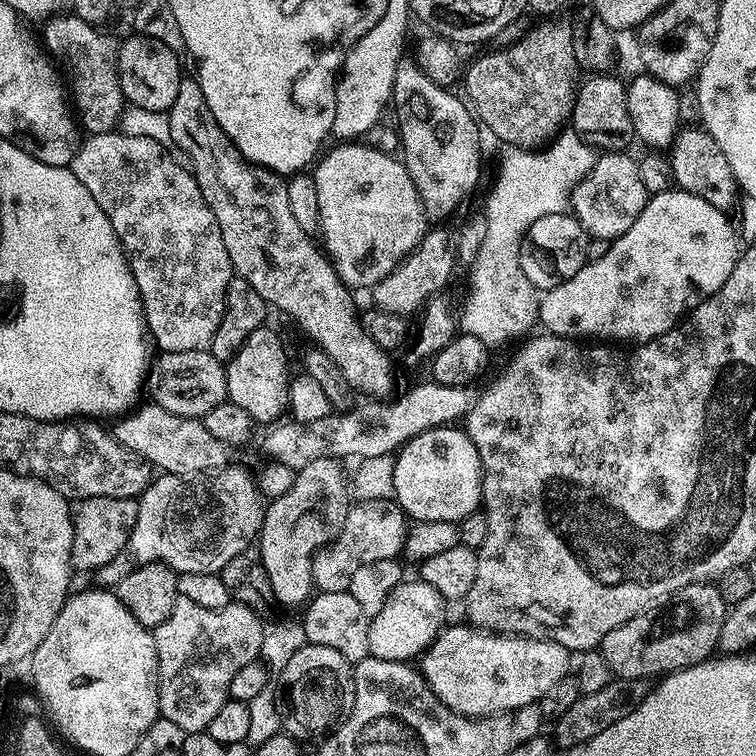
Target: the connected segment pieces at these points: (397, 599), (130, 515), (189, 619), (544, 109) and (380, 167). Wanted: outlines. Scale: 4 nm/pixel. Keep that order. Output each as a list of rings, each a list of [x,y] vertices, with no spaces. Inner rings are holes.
[[[415,580],[401,581],[391,592],[391,598],[378,615],[369,623],[369,655],[382,658],[384,661],[411,661],[419,657],[440,634],[444,621],[445,599],[428,583]]]
[[[86,498],[71,503],[71,562],[75,571],[92,574],[118,557],[137,521],[137,506],[136,500],[120,498]]]
[[[176,597],[174,610],[170,610],[170,618],[154,629],[156,637],[156,653],[158,654],[158,706],[160,716],[174,722],[186,734],[205,731],[210,722],[217,717],[218,710],[230,699],[230,681],[234,674],[254,662],[262,650],[263,634],[266,627],[261,613],[237,602],[222,606],[218,610],[209,610],[206,606],[197,606],[190,598]]]
[[[540,22],[537,28],[530,29],[521,40],[514,41],[509,48],[500,48],[497,52],[488,52],[485,56],[478,57],[469,68],[467,65],[463,73],[462,85],[464,84],[465,92],[463,95],[476,119],[480,124],[490,126],[497,141],[505,140],[503,142],[505,145],[535,149],[553,137],[561,127],[559,124],[563,120],[565,123],[572,115],[572,101],[576,99],[578,87],[578,79],[576,80],[578,67],[574,56],[572,25],[568,22],[552,23],[556,22]]]
[[[340,142],[323,153],[315,165],[314,177],[318,192],[318,209],[321,215],[320,231],[327,253],[336,265],[340,279],[353,289],[371,289],[398,262],[402,262],[418,246],[418,242],[430,227],[429,217],[425,215],[420,201],[419,190],[408,177],[407,168],[402,159],[393,153],[371,148],[365,142]],[[400,204],[408,204],[408,212],[404,212],[404,220],[396,216],[400,212]],[[400,224],[404,224],[404,244],[400,244]]]

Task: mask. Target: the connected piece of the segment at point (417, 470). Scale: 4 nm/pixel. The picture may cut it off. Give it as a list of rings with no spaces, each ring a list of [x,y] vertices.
[[[445,426],[426,430],[415,436],[413,440],[407,440],[404,447],[399,449],[394,456],[394,478],[392,479],[394,499],[413,521],[442,522],[451,520],[459,522],[466,519],[471,512],[477,511],[481,507],[481,479],[480,455],[472,439],[468,437],[467,431],[460,426]]]

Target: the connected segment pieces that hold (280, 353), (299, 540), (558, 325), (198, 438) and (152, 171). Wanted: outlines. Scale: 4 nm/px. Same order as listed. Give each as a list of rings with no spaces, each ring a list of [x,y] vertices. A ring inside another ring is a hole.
[[[271,326],[254,330],[246,342],[234,354],[234,358],[226,364],[226,390],[230,402],[236,403],[236,398],[246,398],[246,414],[257,425],[271,426],[285,415],[288,406],[288,352],[284,349],[284,340]]]
[[[329,456],[318,458],[318,462],[299,469],[292,476],[293,485],[290,486],[290,490],[273,499],[264,509],[264,521],[260,523],[258,537],[258,559],[268,575],[270,590],[276,604],[303,605],[313,595],[312,562],[321,549],[327,548],[336,539],[348,517],[350,488],[348,484],[344,485],[344,472],[340,466],[340,460],[331,460]]]
[[[669,190],[649,195],[642,214],[638,214],[638,218],[634,218],[634,226],[630,226],[630,230],[626,230],[626,234],[622,234],[617,240],[612,241],[610,250],[606,250],[604,257],[597,260],[588,260],[573,277],[545,291],[539,297],[538,320],[542,328],[544,324],[543,331],[554,336],[591,338],[596,342],[629,340],[629,345],[632,346],[646,344],[649,340],[656,340],[662,334],[666,334],[671,328],[675,328],[677,324],[685,319],[689,310],[697,308],[706,298],[713,296],[726,282],[726,278],[730,278],[730,270],[734,270],[738,255],[738,247],[736,248],[736,244],[738,245],[738,232],[733,221],[732,224],[728,221],[728,215],[729,213],[725,209],[710,206],[710,202],[706,202],[706,198],[698,198],[694,194],[683,190]]]
[[[151,402],[139,408],[119,417],[112,427],[112,435],[124,448],[138,453],[155,469],[167,475],[189,476],[227,465],[227,445],[206,430],[201,419],[170,414]]]
[[[119,130],[115,132],[103,132],[97,136],[89,135],[88,141],[81,143],[76,149],[70,165],[72,173],[94,194],[94,202],[102,206],[106,218],[110,218],[110,226],[114,226],[114,234],[120,240],[124,248],[124,254],[128,257],[128,265],[134,274],[134,282],[140,291],[140,305],[144,307],[144,323],[147,335],[153,345],[157,344],[160,352],[177,352],[178,350],[205,350],[211,345],[214,338],[214,330],[218,330],[218,322],[224,313],[224,291],[233,276],[230,254],[226,254],[226,242],[222,242],[222,230],[218,230],[218,222],[211,212],[210,206],[206,206],[206,198],[202,198],[202,190],[198,190],[196,177],[183,163],[179,164],[168,153],[169,149],[163,144],[154,142],[150,138],[134,138]]]

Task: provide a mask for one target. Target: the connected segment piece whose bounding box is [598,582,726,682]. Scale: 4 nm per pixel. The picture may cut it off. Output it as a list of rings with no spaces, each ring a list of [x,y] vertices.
[[[712,582],[691,584],[680,589],[678,599],[688,607],[688,621],[670,629],[665,636],[652,636],[652,620],[648,614],[641,614],[630,618],[630,622],[622,622],[622,626],[610,630],[610,634],[602,638],[598,651],[606,658],[613,677],[648,682],[651,676],[663,678],[700,664],[717,651],[726,611],[717,585]]]

